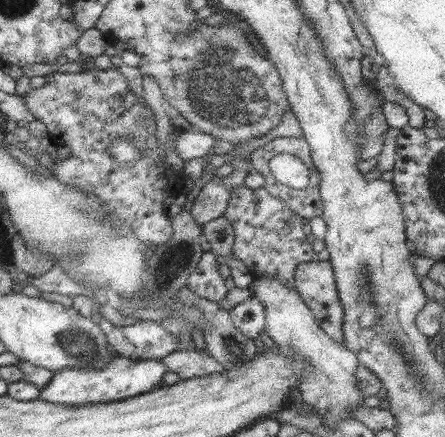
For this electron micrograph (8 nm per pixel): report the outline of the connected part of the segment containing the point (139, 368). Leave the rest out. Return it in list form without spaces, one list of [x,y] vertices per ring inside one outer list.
[[[115,355],[105,368],[98,371],[80,371],[75,369],[57,371],[44,389],[40,390],[40,395],[37,399],[68,407],[117,402],[158,388],[162,383],[162,375],[165,372],[167,372],[166,366],[160,360],[140,361]]]

